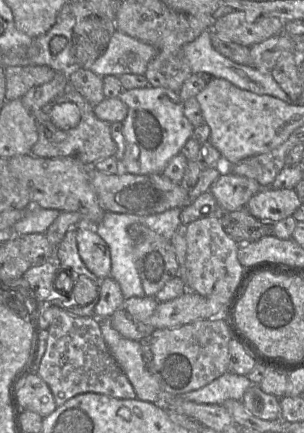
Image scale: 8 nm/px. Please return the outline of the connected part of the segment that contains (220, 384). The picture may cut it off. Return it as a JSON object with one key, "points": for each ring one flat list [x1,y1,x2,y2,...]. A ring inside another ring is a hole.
{"points":[[227,371,204,387,177,396,199,404,222,405,228,399,240,401,252,384,246,376]]}

